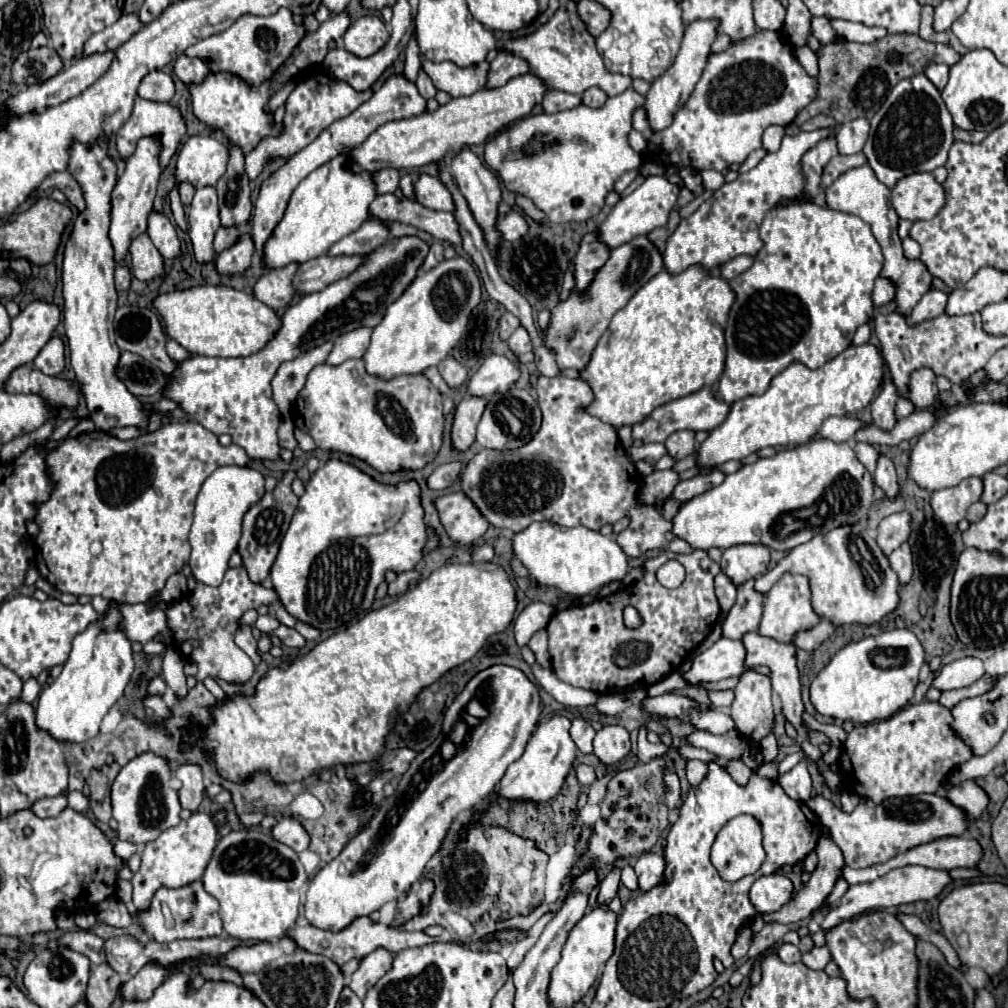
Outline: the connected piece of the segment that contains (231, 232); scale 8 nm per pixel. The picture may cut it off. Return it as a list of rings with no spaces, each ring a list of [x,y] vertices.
[[[220,228],[216,232],[216,240],[214,240],[214,250],[220,254],[222,250],[234,246],[240,240],[242,232],[238,228]]]

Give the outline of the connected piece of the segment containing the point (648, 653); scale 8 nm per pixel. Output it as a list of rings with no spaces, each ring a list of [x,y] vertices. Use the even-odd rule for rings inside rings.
[[[666,550],[658,558],[646,560],[644,566],[646,566],[644,578],[632,584],[630,588],[624,588],[618,594],[610,594],[608,598],[594,600],[586,606],[574,606],[574,608],[560,610],[550,618],[546,626],[548,646],[550,646],[548,650],[552,658],[552,670],[562,682],[578,686],[578,688],[594,690],[598,694],[604,694],[604,692],[620,694],[620,692],[630,692],[638,688],[646,690],[654,682],[660,682],[670,672],[676,672],[686,660],[686,648],[690,656],[702,644],[702,640],[712,632],[712,626],[716,624],[718,614],[720,614],[720,606],[714,596],[714,576],[720,572],[720,566],[712,562],[704,550],[694,550],[692,554],[674,554]],[[668,560],[678,560],[686,568],[686,580],[678,588],[672,588],[672,590],[664,588],[654,576],[656,570]],[[628,604],[638,608],[642,616],[642,626],[638,630],[628,630],[622,622],[622,610]]]

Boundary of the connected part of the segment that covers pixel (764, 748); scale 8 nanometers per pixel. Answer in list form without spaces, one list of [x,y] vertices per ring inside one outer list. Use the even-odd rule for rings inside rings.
[[[773,733],[768,734],[760,743],[763,760],[773,762],[777,760],[779,746]]]

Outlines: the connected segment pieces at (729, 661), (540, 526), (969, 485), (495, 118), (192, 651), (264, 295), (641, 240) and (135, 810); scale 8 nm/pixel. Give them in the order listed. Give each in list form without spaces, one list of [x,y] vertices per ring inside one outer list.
[[[720,638],[708,650],[696,654],[696,660],[686,672],[686,680],[690,684],[698,682],[716,682],[730,676],[740,676],[744,672],[746,648],[740,640]]]
[[[532,522],[526,530],[514,534],[516,558],[528,568],[540,586],[560,588],[564,594],[578,598],[612,582],[622,582],[630,570],[628,556],[614,536],[588,530],[584,526],[566,528],[554,522]]]
[[[966,478],[958,486],[932,492],[932,510],[944,524],[958,524],[966,518],[966,510],[980,500],[982,490],[982,478]]]
[[[522,74],[512,78],[500,88],[484,88],[472,96],[452,98],[448,104],[434,112],[426,112],[416,118],[392,120],[372,132],[360,146],[352,150],[352,166],[356,170],[378,172],[382,168],[420,168],[430,162],[440,162],[448,152],[458,152],[464,146],[480,146],[514,120],[530,116],[532,108],[542,102],[548,92],[548,84],[536,74]]]
[[[240,566],[240,568],[228,568],[220,586],[212,588],[198,584],[190,594],[190,598],[184,598],[178,604],[172,602],[168,606],[158,604],[156,608],[166,610],[168,626],[176,632],[176,644],[180,652],[190,662],[198,664],[196,674],[198,680],[212,676],[228,684],[244,684],[254,674],[254,662],[234,644],[234,630],[238,628],[238,620],[246,610],[274,602],[278,602],[276,592],[264,588],[262,584],[260,586],[252,584],[244,566]]]
[[[290,262],[278,270],[274,268],[268,274],[264,274],[254,286],[254,296],[274,310],[286,308],[292,302],[292,298],[296,296],[294,274],[296,274],[298,266],[300,264]]]
[[[636,236],[634,240],[612,250],[612,258],[606,262],[602,270],[596,272],[592,286],[586,292],[572,290],[568,300],[560,302],[550,312],[550,326],[546,328],[546,348],[552,350],[560,368],[576,368],[584,370],[590,362],[590,356],[606,332],[610,318],[628,304],[632,294],[644,286],[652,276],[664,270],[664,260],[658,248],[650,242],[648,236]]]
[[[142,752],[134,756],[114,778],[110,788],[112,816],[118,822],[120,840],[134,844],[146,844],[156,840],[164,830],[180,822],[180,802],[178,792],[170,786],[172,768],[166,758],[154,752]]]

